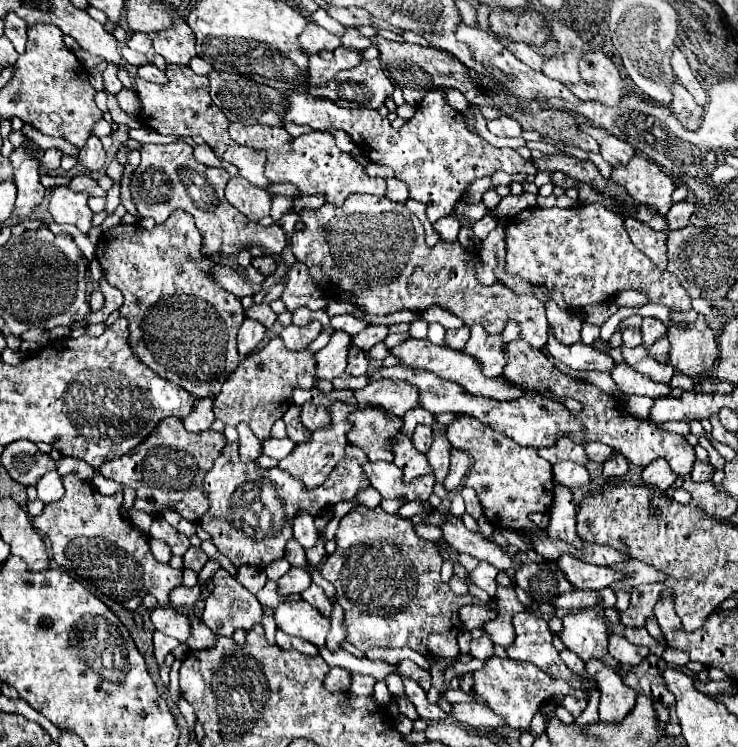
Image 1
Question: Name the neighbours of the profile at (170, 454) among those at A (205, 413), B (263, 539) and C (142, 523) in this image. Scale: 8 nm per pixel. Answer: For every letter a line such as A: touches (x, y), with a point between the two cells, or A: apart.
A: touches (192, 431)
B: touches (203, 484)
C: touches (144, 512)

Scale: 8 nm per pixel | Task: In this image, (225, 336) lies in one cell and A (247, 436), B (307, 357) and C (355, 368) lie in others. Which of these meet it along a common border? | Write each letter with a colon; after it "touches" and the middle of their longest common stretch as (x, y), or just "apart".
A: apart
B: touches (226, 378)
C: apart

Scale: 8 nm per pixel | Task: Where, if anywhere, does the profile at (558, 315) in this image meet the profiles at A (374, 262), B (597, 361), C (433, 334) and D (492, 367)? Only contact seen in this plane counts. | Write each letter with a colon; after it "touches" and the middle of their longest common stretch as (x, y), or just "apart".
A: touches (545, 314)
B: touches (560, 340)
C: apart
D: apart

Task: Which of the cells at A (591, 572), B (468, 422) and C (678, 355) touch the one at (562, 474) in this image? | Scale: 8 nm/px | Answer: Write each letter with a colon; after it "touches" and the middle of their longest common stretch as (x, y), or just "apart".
A: apart
B: touches (552, 475)
C: apart

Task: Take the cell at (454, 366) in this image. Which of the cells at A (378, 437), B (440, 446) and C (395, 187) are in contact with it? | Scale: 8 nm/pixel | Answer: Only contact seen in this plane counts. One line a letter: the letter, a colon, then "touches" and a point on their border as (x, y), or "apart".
A: apart
B: apart
C: apart

